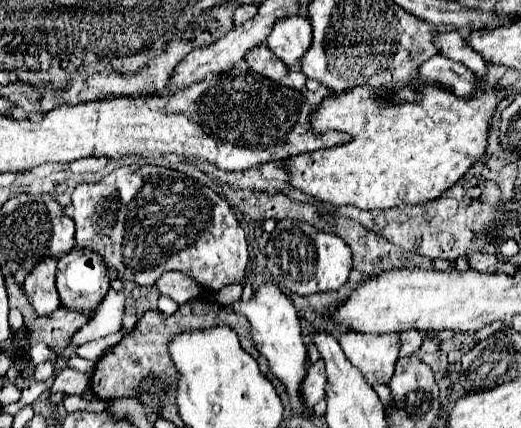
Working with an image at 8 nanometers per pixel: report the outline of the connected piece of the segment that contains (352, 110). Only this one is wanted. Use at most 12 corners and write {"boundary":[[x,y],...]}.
{"boundary":[[494,88],[332,94],[288,184],[362,210],[436,200],[482,156]]}

